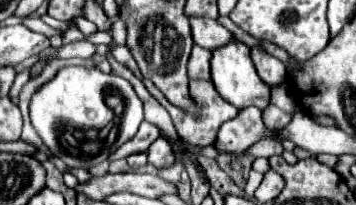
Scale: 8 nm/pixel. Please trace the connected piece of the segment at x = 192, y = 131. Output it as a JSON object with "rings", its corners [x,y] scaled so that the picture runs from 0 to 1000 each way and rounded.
{"rings":[[[393,380],[393,390],[404,400],[410,439],[472,537],[472,556],[483,566],[483,595],[489,595],[489,615],[494,615],[500,663],[506,663],[517,693],[528,693],[528,702],[539,702],[539,712],[551,712],[551,722],[573,722],[573,712],[601,702],[601,693],[607,693],[612,624],[618,624],[629,595],[640,595],[640,585],[652,585],[652,576],[669,566],[669,527],[663,527],[663,517],[646,517],[646,498],[629,498],[629,478],[601,439],[601,410],[596,410],[590,390],[539,390],[539,400],[534,400],[539,478],[556,498],[556,517],[562,517],[562,537],[567,537],[567,566],[562,566],[562,576],[534,576],[534,556],[511,556],[511,537],[500,537],[494,517],[478,517],[478,498],[466,488],[466,468],[461,468],[416,380]]]}

